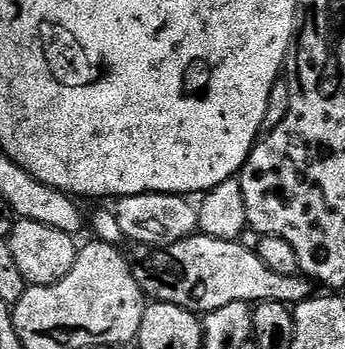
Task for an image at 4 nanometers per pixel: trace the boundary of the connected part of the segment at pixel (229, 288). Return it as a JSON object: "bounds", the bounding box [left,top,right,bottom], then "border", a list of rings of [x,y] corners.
{"bounds":[131,234,315,314],"border":[[[194,234],[186,240],[166,244],[164,248],[137,246],[132,249],[134,252],[131,255],[133,277],[150,301],[174,304],[198,314],[214,312],[219,310],[219,306],[228,306],[230,302],[247,302],[256,306],[266,300],[296,306],[314,295],[315,288],[308,276],[275,274],[275,270],[267,270],[267,266],[257,257],[252,247],[244,248],[243,245],[244,243],[236,240],[220,240],[204,234]]]}

